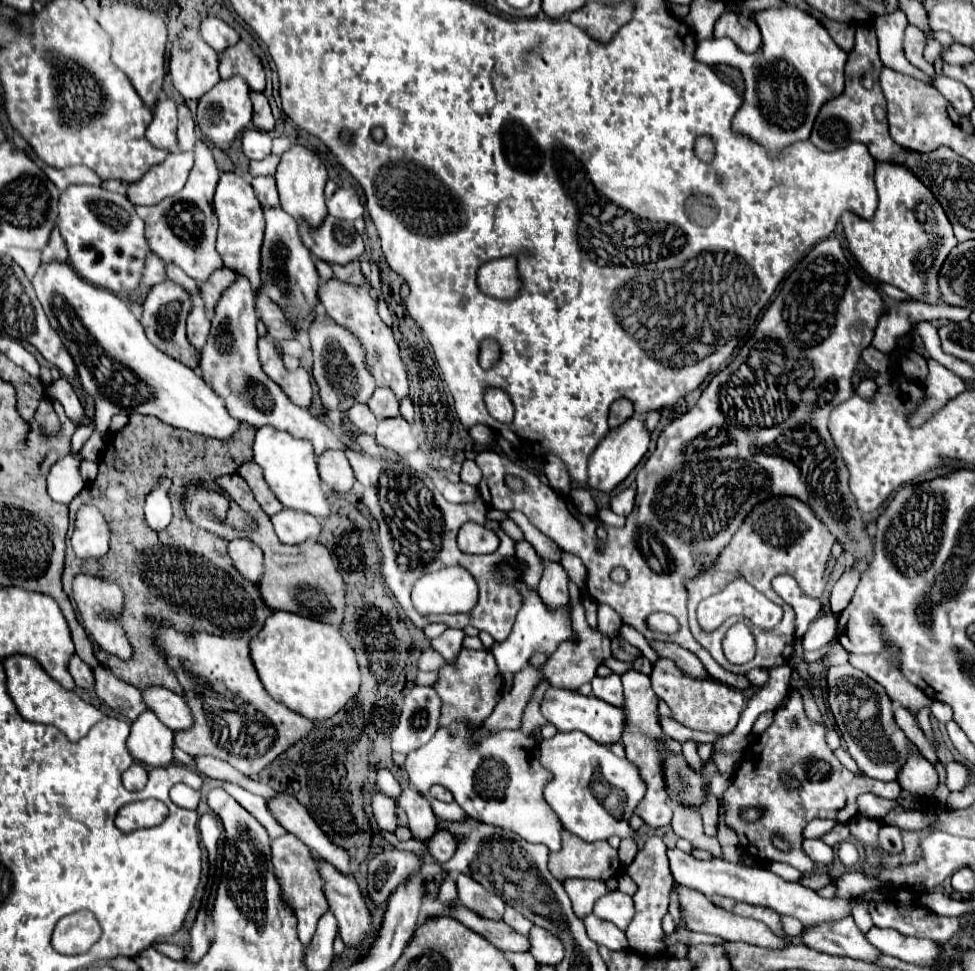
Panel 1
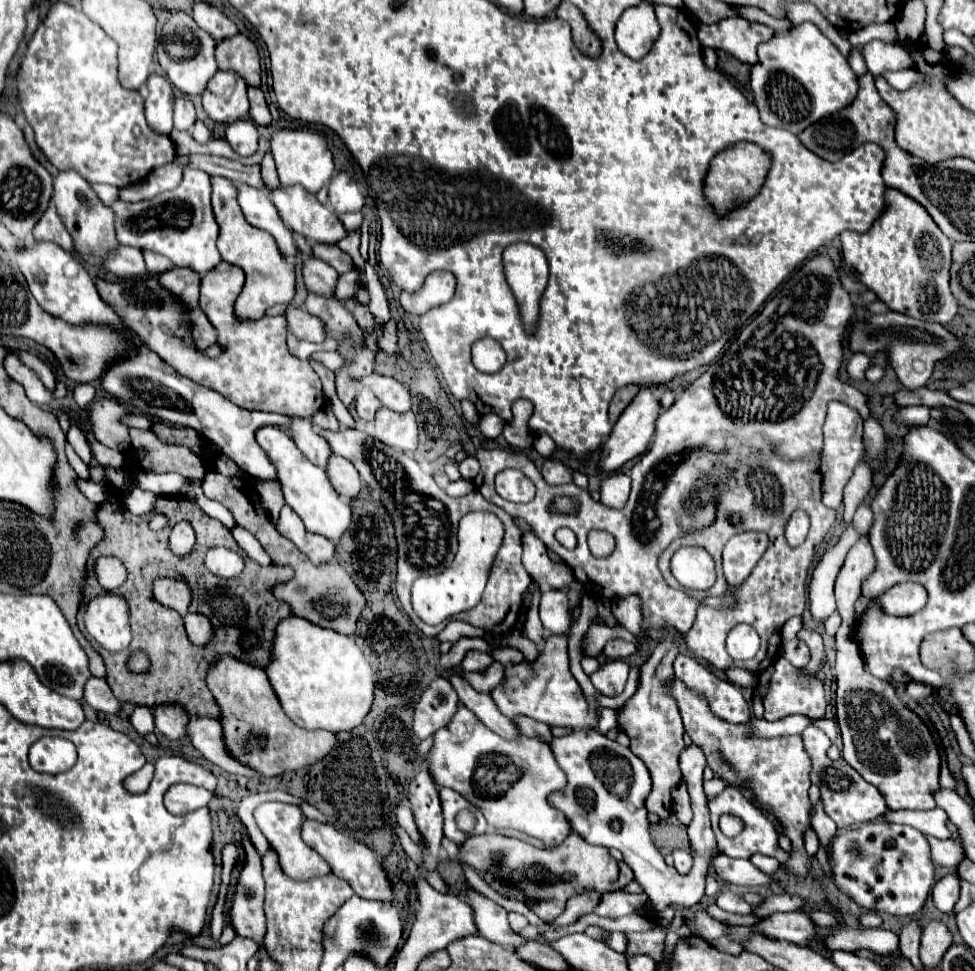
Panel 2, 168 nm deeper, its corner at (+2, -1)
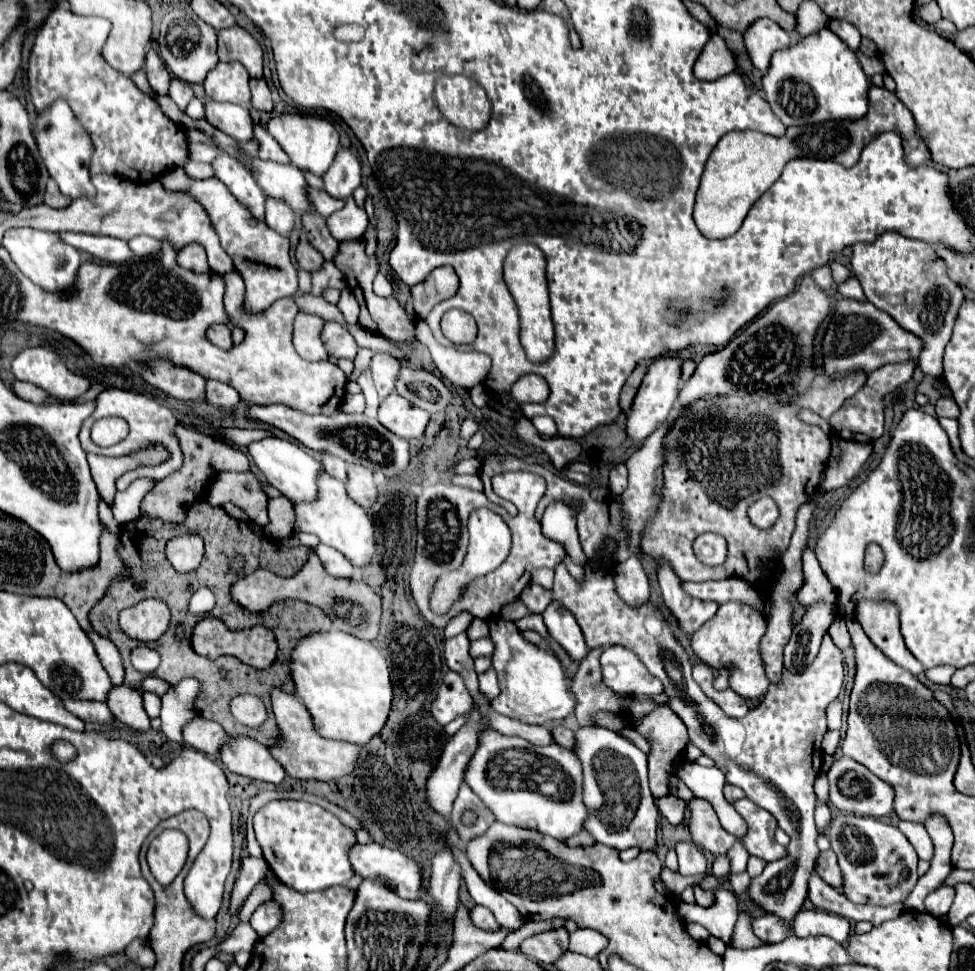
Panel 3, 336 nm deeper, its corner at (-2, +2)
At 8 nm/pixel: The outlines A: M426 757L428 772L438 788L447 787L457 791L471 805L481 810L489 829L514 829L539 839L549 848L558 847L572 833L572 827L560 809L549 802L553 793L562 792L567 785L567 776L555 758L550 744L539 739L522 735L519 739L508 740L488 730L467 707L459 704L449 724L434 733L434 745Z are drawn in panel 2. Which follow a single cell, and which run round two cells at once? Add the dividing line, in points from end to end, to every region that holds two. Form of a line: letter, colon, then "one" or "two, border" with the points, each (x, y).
A: one

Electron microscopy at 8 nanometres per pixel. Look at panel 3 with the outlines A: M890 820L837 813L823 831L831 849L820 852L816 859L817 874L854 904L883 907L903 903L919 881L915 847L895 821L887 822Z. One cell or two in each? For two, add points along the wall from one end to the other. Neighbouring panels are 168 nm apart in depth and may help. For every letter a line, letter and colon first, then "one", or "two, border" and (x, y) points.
A: two, border (831, 848), (836, 856), (837, 865), (842, 875), (843, 884), (839, 888)

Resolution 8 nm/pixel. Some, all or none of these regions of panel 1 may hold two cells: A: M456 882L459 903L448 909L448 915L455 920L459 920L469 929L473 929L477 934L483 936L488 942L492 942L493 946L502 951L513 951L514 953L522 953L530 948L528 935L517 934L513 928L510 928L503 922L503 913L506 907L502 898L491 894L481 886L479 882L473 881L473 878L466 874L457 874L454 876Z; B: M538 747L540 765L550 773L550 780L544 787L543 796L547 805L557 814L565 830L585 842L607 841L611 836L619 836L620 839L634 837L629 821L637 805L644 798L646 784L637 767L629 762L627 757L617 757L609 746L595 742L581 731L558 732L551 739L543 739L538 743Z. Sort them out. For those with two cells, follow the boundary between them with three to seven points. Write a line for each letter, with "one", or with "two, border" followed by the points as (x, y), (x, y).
A: two, border (459, 903), (482, 916), (494, 920), (502, 919)
B: one

